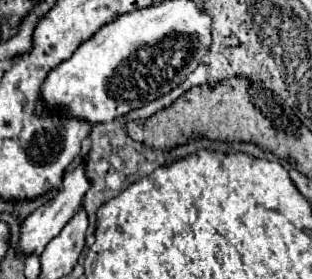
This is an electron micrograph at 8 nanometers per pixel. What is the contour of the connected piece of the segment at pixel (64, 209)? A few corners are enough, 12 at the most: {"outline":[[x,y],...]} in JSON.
{"outline":[[83,163],[23,221],[17,251],[41,255],[81,209]]}

